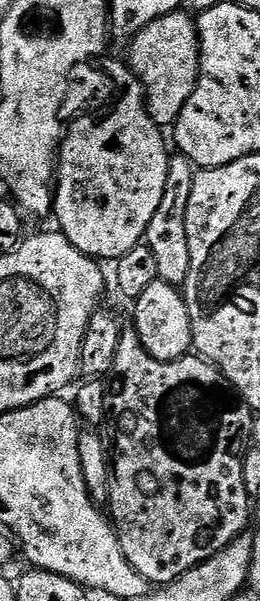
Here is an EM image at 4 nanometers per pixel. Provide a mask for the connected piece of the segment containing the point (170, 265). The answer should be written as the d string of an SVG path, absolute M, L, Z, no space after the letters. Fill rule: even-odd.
M181 153L175 154L170 160L168 169L168 181L164 185L164 197L160 201L160 209L156 209L156 217L146 230L145 246L156 253L156 265L158 278L171 283L176 288L185 284L188 273L192 269L192 252L188 249L188 221L186 210L188 209L188 197L192 197L192 185L196 168L190 160L185 159Z

